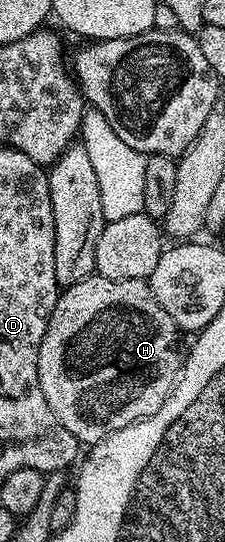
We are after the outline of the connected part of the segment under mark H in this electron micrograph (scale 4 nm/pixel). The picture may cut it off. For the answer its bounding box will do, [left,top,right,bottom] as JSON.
[38,274,184,446]

